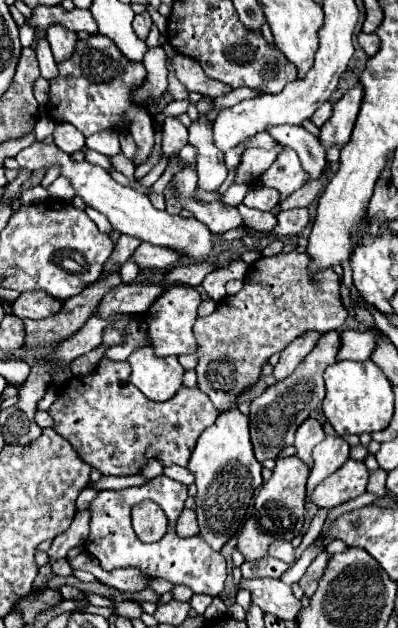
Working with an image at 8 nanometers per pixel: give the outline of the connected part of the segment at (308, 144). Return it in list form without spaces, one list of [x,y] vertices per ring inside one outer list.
[[[269,126],[267,132],[279,144],[291,146],[299,154],[303,168],[309,172],[309,180],[317,178],[325,170],[325,148],[321,148],[321,142],[303,126]]]

